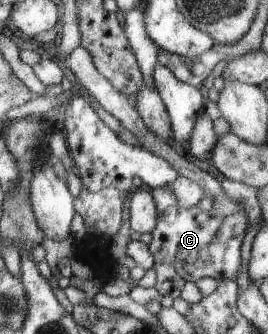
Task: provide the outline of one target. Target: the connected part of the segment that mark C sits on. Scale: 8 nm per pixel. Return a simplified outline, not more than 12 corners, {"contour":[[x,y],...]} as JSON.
{"contour":[[149,190],[155,261],[185,282],[234,280],[247,213],[181,208]]}

